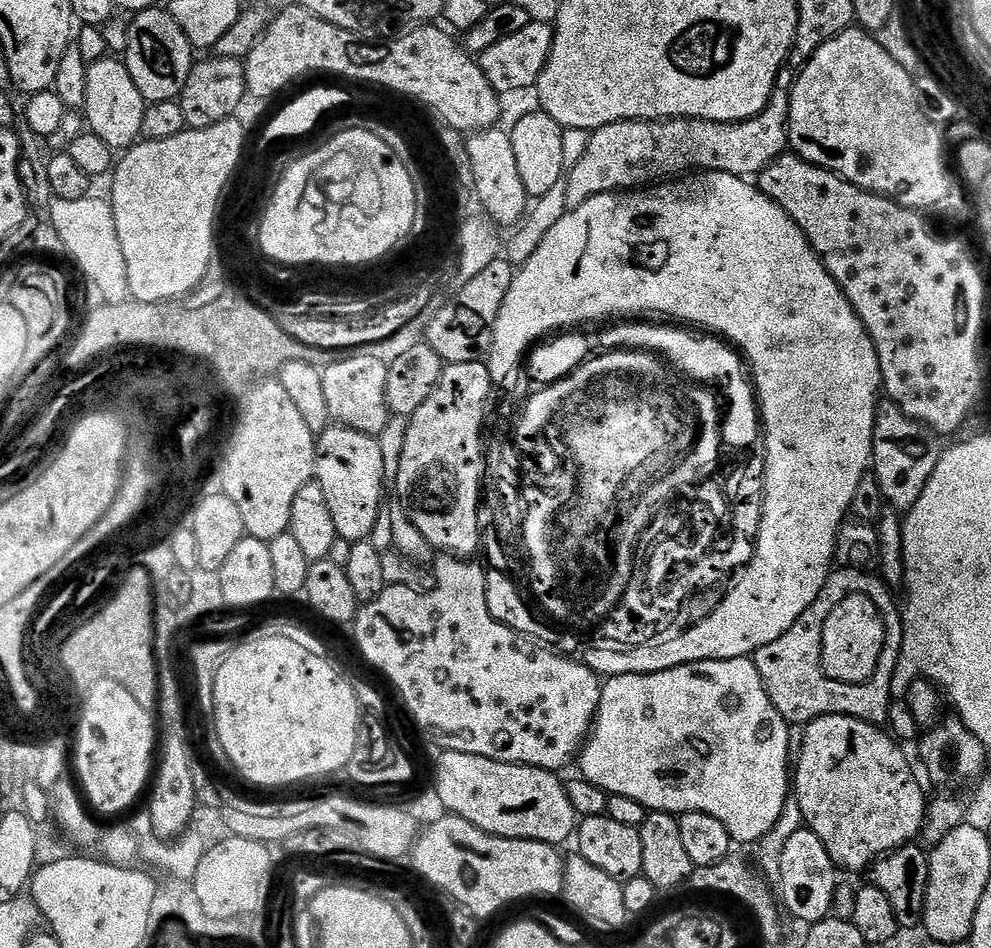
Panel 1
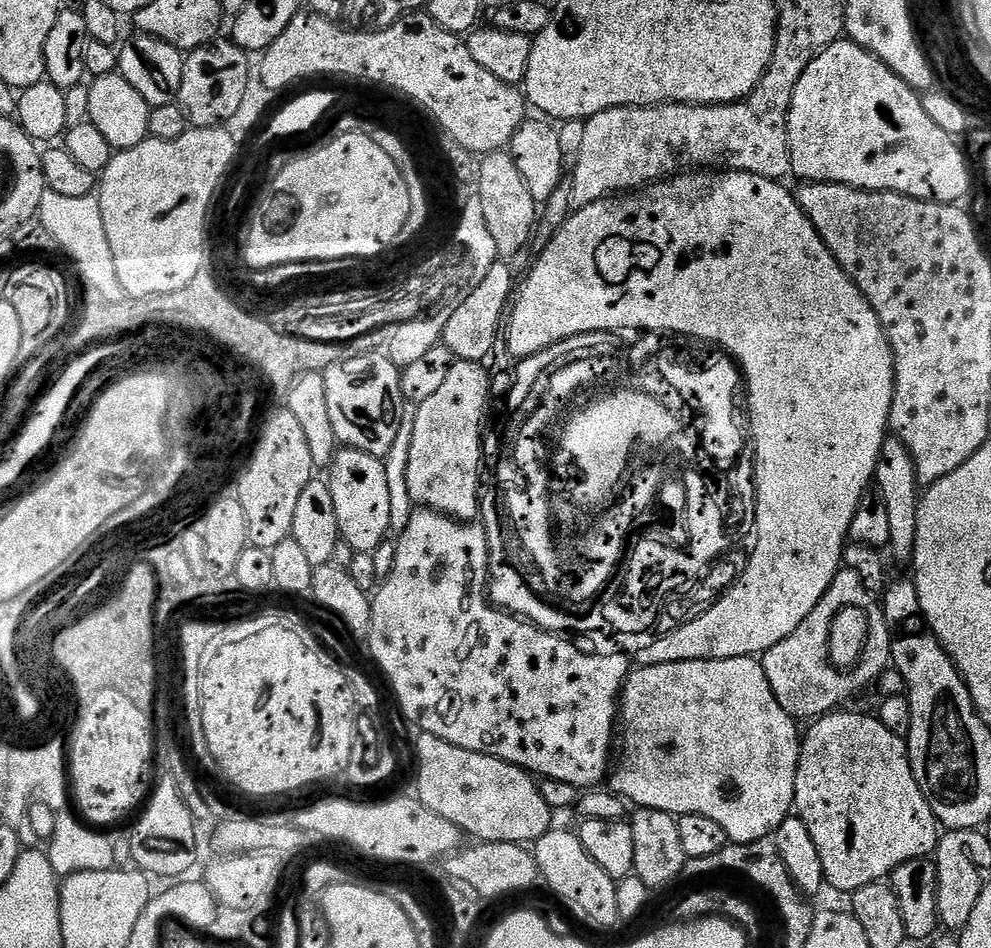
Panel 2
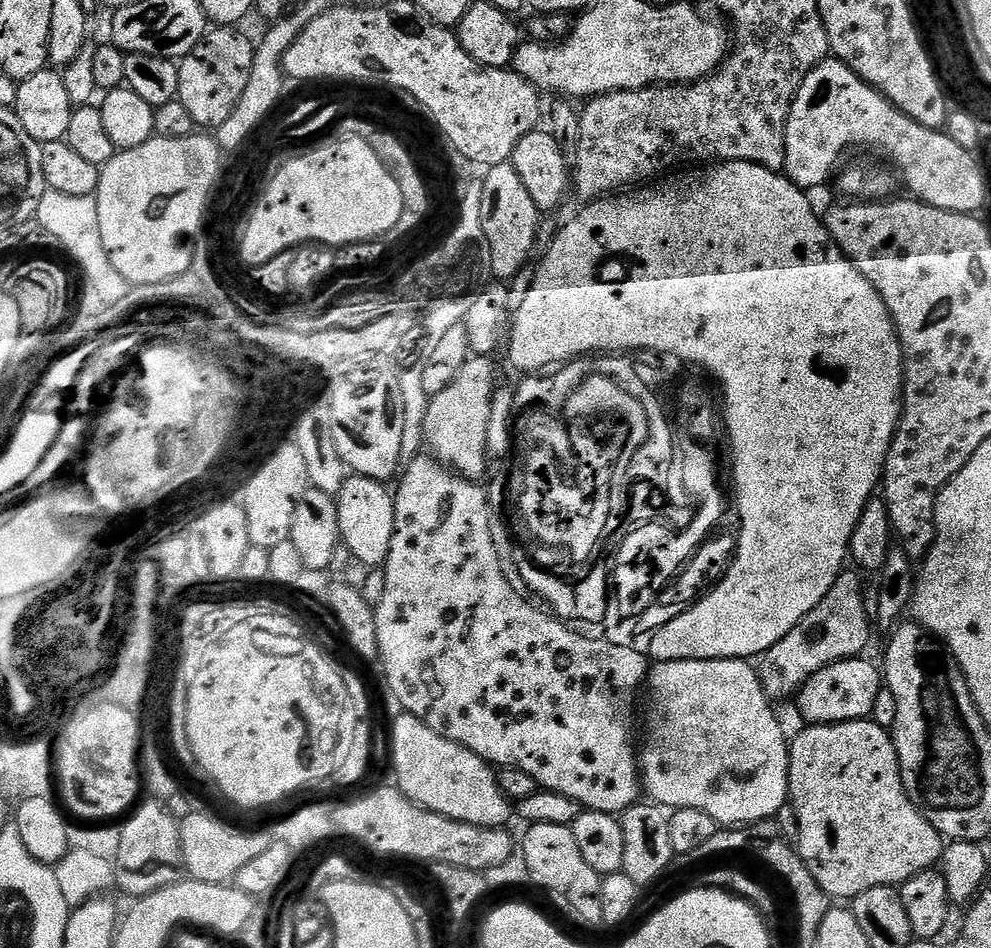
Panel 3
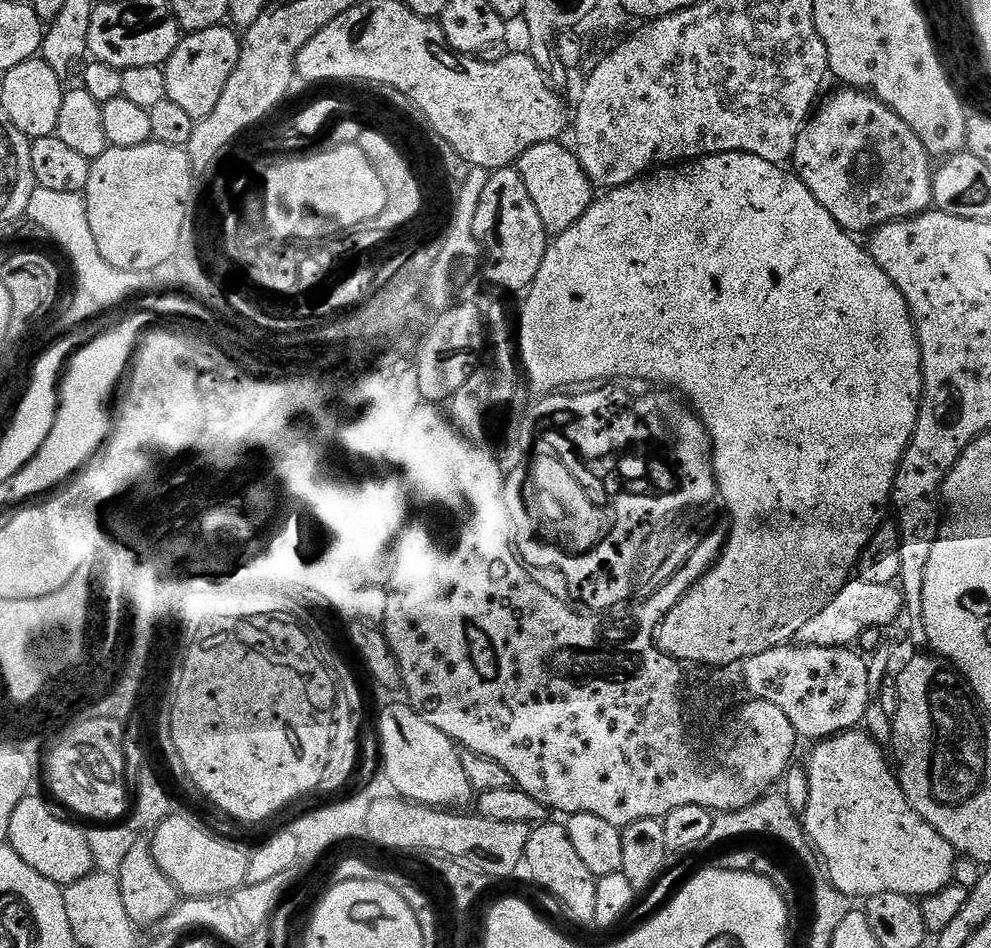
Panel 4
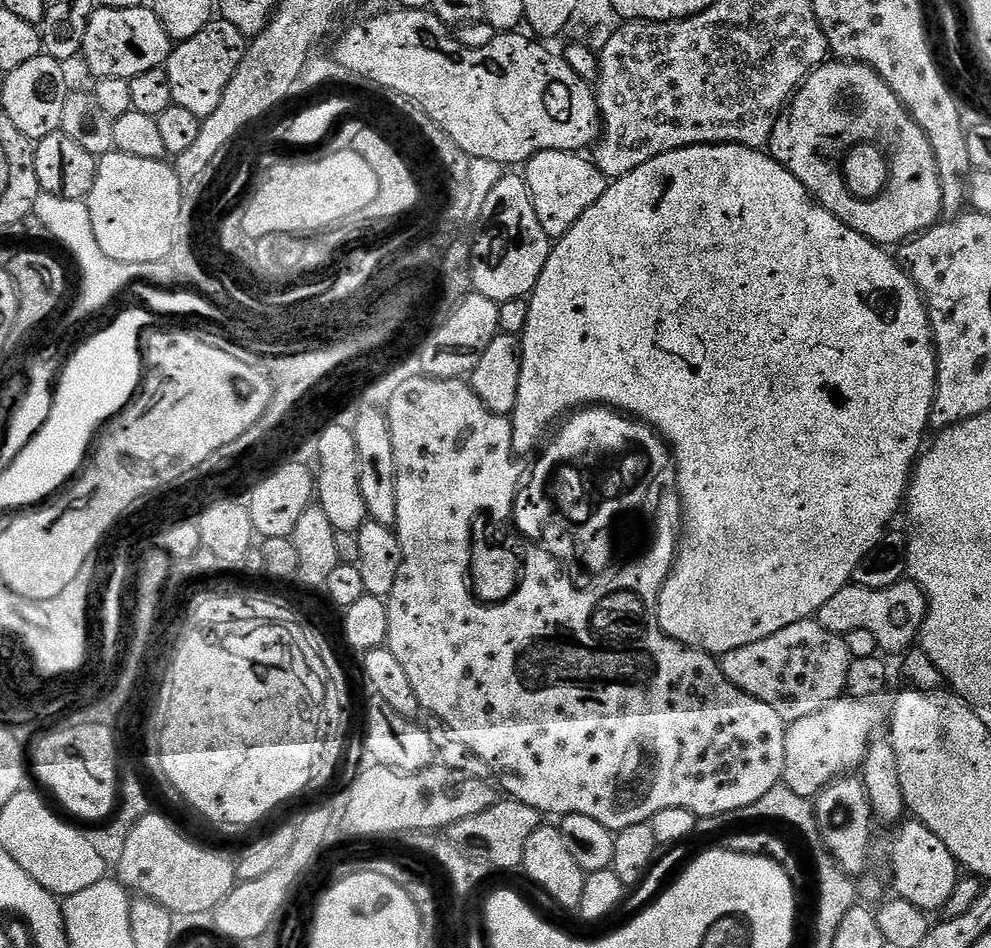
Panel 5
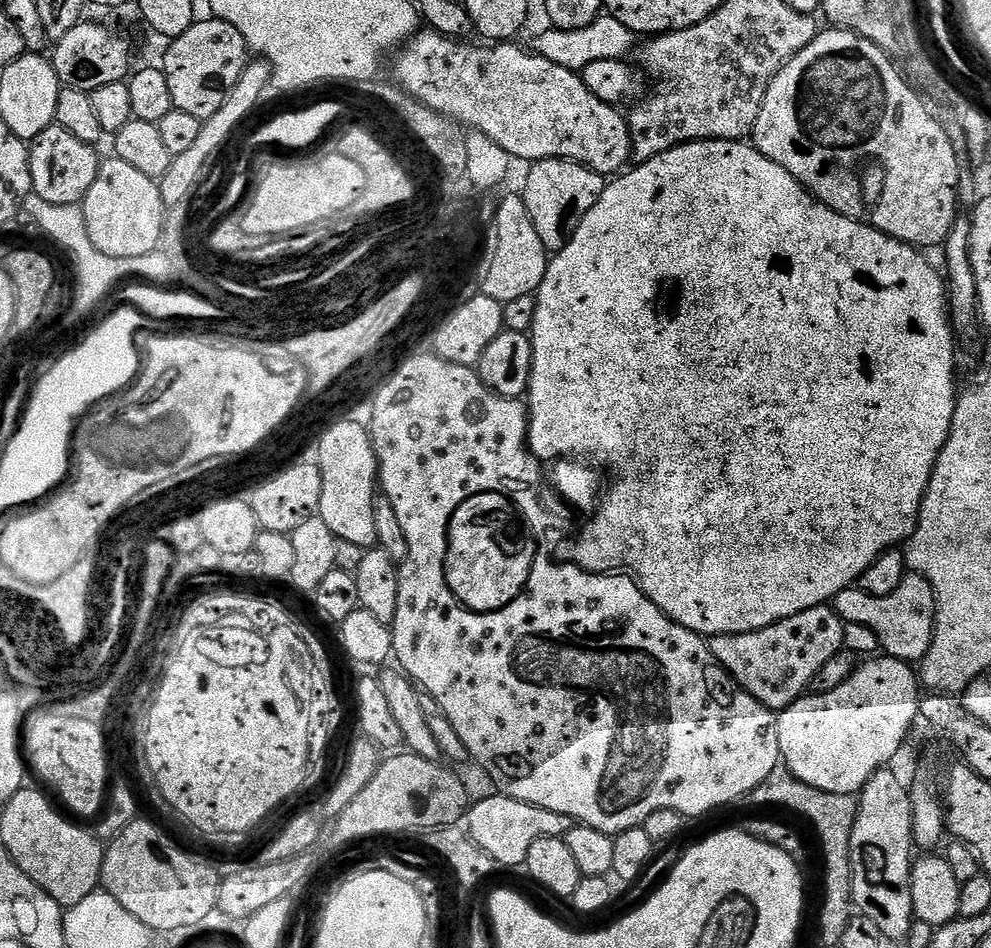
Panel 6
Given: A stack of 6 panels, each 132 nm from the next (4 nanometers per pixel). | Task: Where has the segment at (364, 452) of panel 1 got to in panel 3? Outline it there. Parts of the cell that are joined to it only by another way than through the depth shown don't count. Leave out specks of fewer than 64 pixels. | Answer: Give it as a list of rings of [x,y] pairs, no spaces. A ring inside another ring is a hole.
[[[355,474],[345,479],[342,490],[336,496],[340,539],[353,551],[353,558],[368,564],[380,566],[387,561],[392,539],[396,533],[394,526],[393,493],[387,483]]]

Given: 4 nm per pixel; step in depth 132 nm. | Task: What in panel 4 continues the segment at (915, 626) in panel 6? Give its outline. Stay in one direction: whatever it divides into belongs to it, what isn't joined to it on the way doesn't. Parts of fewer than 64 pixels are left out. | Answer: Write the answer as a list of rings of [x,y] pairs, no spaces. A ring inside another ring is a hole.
[[[853,578],[798,630],[795,643],[806,646],[830,646],[831,648],[846,648],[855,645],[856,640],[864,630],[870,627],[887,629],[887,624],[892,624],[900,616],[900,611],[904,608],[904,596],[897,589],[895,583],[888,585],[878,585]]]

